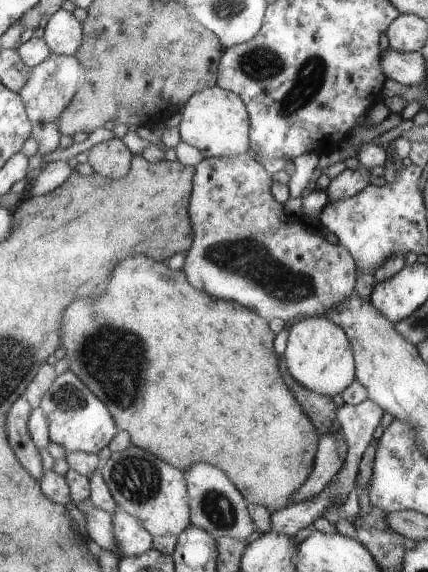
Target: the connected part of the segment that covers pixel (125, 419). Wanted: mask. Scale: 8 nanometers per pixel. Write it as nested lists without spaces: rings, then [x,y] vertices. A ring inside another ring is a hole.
[[[128,256],[126,260],[122,260],[122,264],[118,264],[118,268],[114,268],[114,280],[110,280],[110,288],[100,296],[74,300],[74,304],[70,304],[70,312],[65,312],[64,320],[66,320],[66,330],[64,330],[66,336],[62,335],[61,347],[66,348],[70,370],[78,372],[82,380],[88,380],[86,386],[92,389],[98,397],[102,396],[102,401],[106,400],[105,404],[113,414],[118,428],[124,428],[132,434],[131,441],[134,442],[132,445],[146,448],[148,452],[154,452],[154,456],[162,456],[162,460],[182,470],[188,470],[194,462],[214,464],[216,468],[222,468],[226,472],[226,476],[229,476],[230,480],[237,485],[246,500],[264,506],[270,514],[281,511],[294,503],[294,495],[313,474],[320,434],[308,414],[302,412],[298,401],[282,379],[280,368],[278,368],[278,358],[272,350],[274,332],[268,328],[262,316],[258,316],[256,312],[248,308],[242,308],[236,302],[220,300],[220,298],[214,298],[206,292],[192,288],[182,269],[168,268],[167,262],[158,262],[149,256]]]

